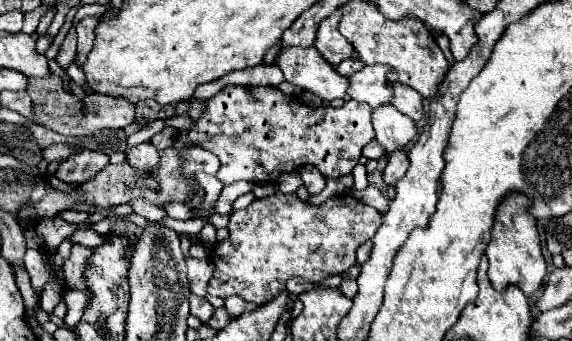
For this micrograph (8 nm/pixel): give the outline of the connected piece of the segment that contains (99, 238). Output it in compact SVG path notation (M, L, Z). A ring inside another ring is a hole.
M80 227L80 229L76 229L76 231L70 235L70 241L72 241L72 245L96 247L96 243L102 243L102 241L104 241L104 235L96 233L96 231L92 231L92 229Z

